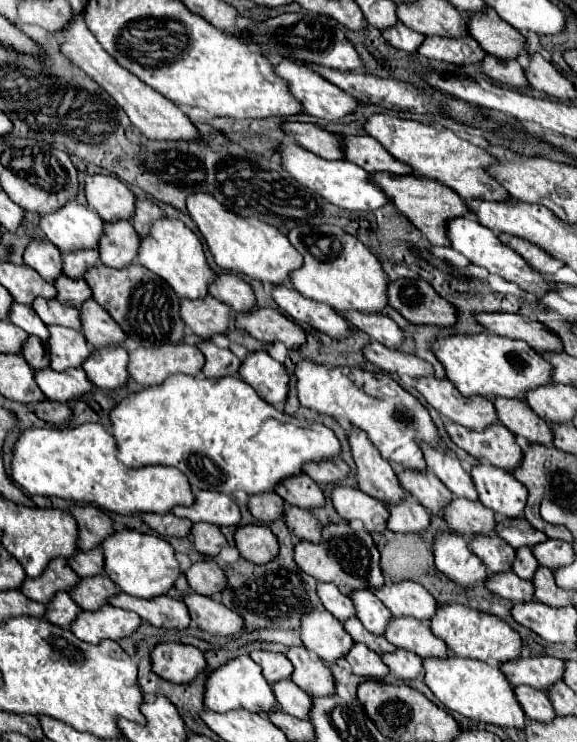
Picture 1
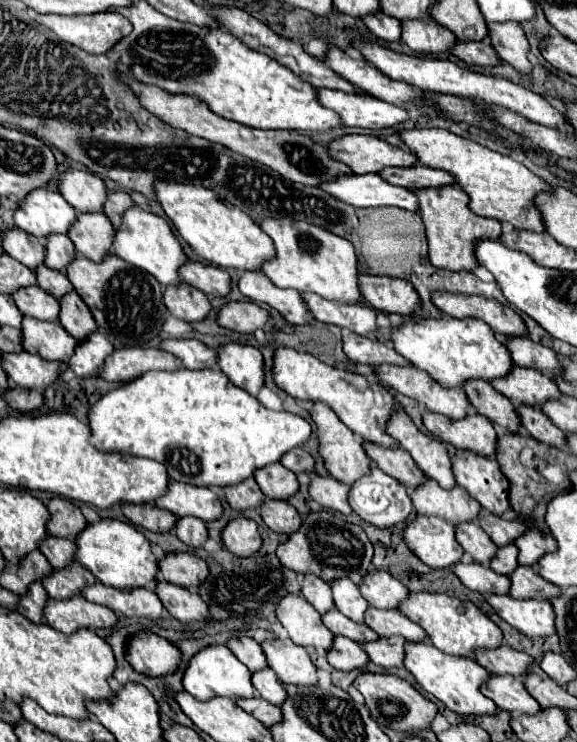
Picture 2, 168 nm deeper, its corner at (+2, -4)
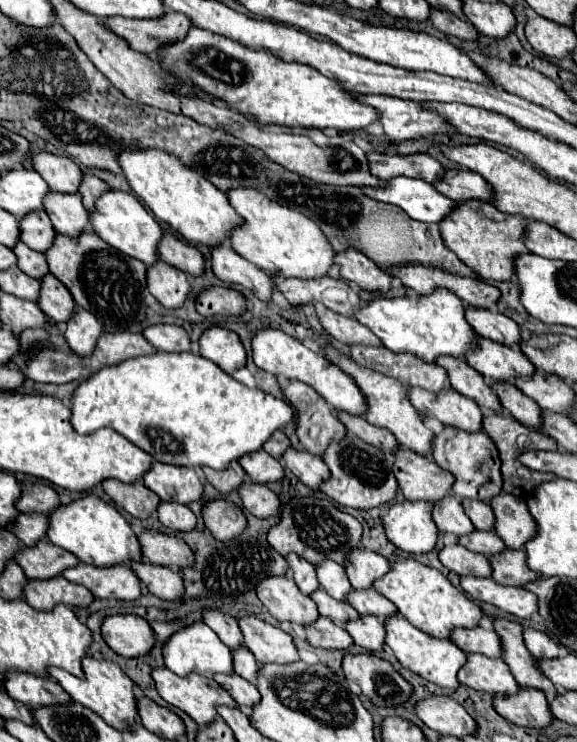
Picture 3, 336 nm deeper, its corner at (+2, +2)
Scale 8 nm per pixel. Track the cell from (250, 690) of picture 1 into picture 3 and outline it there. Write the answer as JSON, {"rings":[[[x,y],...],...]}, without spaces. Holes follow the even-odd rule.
{"rings":[[[195,623],[191,627],[185,627],[177,631],[163,647],[165,655],[165,665],[179,677],[187,677],[189,673],[197,675],[215,675],[215,673],[233,673],[233,651],[219,641],[219,637],[205,625],[205,623]]]}

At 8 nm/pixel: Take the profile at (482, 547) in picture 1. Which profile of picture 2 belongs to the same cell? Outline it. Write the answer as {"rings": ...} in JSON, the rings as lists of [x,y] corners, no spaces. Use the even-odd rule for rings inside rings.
{"rings":[[[459,523],[455,525],[455,537],[459,545],[473,557],[477,563],[489,563],[489,559],[495,555],[497,545],[489,539],[489,535],[477,525],[477,523]]]}

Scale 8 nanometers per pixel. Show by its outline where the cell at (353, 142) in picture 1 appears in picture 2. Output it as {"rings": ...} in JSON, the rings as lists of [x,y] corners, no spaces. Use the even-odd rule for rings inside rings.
{"rings":[[[425,165],[417,167],[387,167],[385,171],[379,173],[385,181],[407,187],[407,189],[427,189],[427,187],[445,187],[445,185],[455,185],[453,175],[441,169],[431,169]]]}

